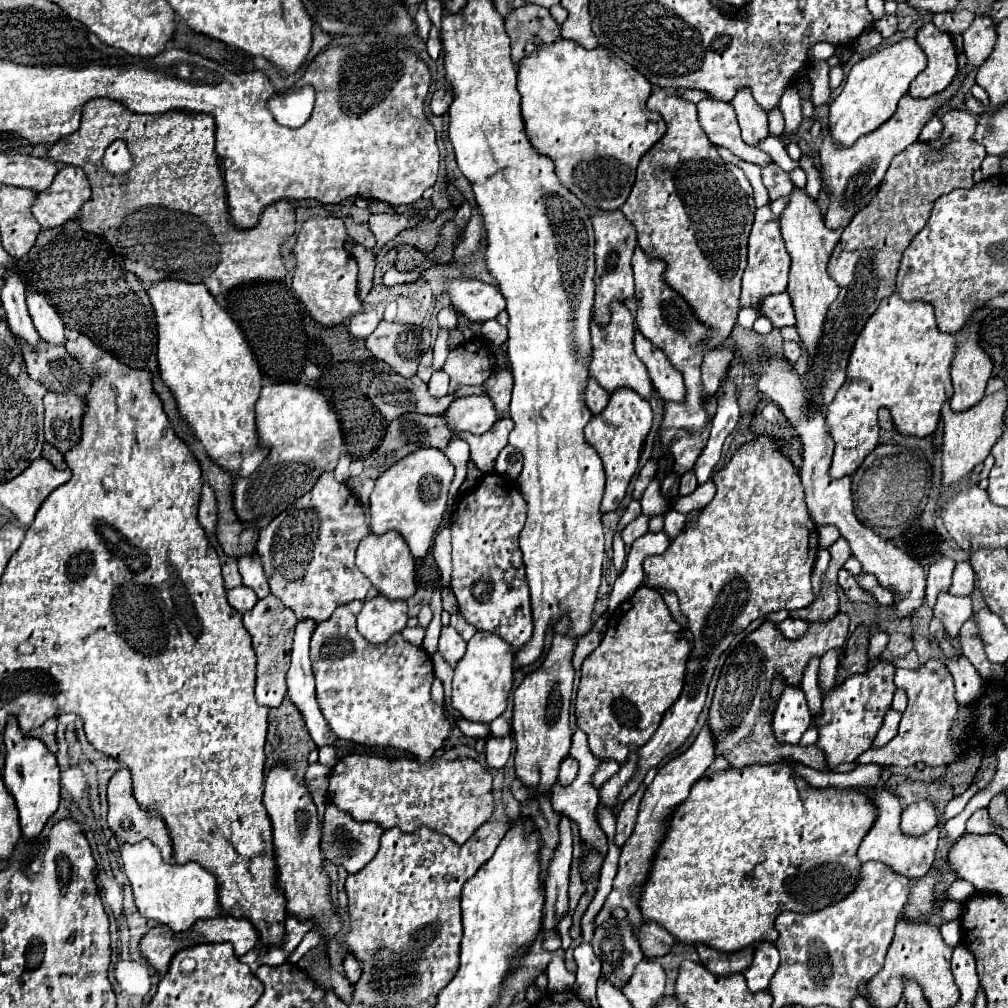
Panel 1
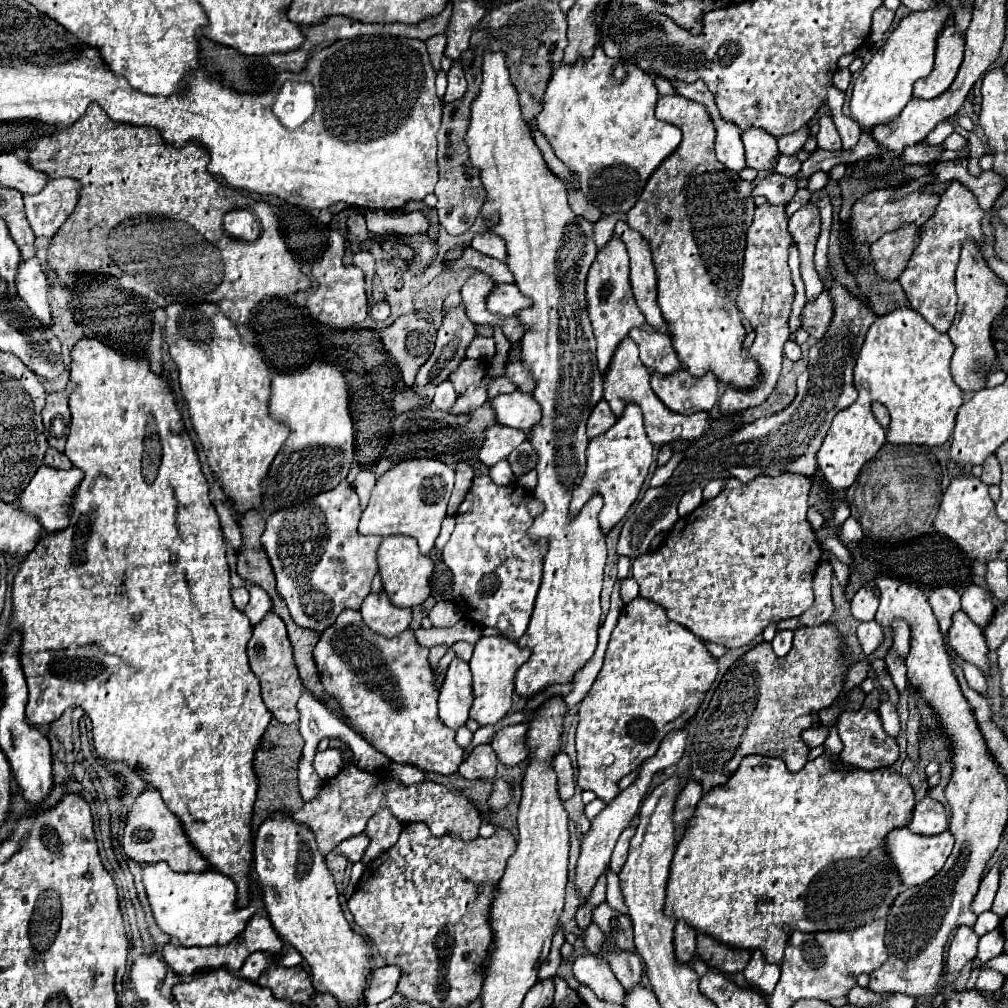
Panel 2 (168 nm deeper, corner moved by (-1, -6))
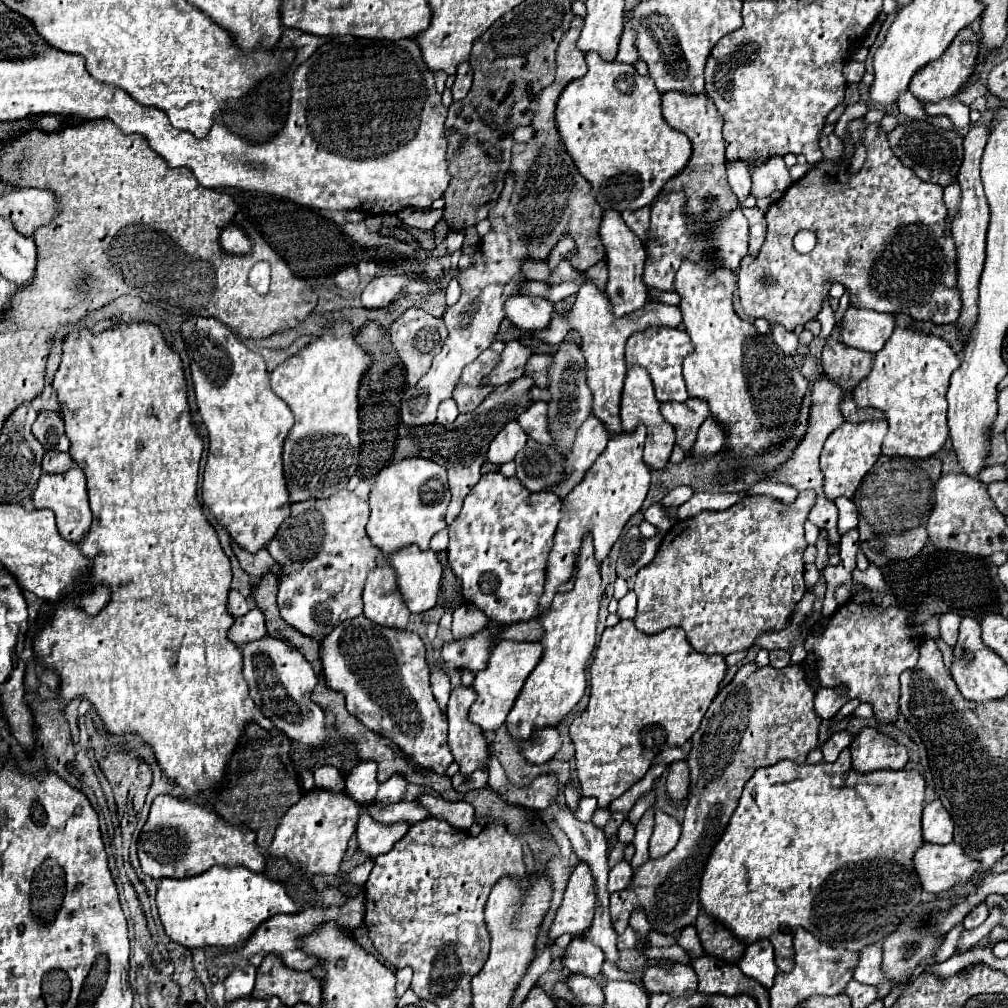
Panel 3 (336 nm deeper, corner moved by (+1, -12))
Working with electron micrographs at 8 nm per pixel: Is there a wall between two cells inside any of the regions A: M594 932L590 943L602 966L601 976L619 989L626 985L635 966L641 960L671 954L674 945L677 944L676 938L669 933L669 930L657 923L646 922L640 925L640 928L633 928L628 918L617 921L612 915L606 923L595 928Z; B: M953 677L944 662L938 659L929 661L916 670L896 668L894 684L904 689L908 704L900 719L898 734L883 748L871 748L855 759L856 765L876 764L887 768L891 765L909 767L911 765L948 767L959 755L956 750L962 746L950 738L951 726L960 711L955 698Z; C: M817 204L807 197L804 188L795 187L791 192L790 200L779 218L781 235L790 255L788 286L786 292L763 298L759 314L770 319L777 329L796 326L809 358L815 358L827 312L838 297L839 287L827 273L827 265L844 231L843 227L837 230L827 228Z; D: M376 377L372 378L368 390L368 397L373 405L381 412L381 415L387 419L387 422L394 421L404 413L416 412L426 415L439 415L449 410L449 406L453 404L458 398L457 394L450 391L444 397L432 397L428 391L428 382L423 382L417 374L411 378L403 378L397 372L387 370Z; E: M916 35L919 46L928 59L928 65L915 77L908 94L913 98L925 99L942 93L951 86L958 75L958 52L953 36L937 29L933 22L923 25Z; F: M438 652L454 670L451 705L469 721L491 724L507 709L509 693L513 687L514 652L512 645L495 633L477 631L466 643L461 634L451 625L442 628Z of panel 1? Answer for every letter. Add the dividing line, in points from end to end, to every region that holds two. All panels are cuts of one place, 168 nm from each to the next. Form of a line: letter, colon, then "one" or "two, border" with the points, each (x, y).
A: two, border (634, 928), (633, 933), (640, 945), (643, 958)
B: one
C: two, border (787, 292), (794, 311), (796, 325)
D: one
E: one
F: two, border (467, 643), (466, 649), (456, 663), (454, 670)

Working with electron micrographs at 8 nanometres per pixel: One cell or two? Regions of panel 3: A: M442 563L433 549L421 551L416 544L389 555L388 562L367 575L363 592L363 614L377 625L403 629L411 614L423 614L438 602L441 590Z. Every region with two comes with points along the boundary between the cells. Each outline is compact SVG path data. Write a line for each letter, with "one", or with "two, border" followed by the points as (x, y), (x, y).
A: two, border (388, 561), (395, 571), (398, 590), (411, 613)

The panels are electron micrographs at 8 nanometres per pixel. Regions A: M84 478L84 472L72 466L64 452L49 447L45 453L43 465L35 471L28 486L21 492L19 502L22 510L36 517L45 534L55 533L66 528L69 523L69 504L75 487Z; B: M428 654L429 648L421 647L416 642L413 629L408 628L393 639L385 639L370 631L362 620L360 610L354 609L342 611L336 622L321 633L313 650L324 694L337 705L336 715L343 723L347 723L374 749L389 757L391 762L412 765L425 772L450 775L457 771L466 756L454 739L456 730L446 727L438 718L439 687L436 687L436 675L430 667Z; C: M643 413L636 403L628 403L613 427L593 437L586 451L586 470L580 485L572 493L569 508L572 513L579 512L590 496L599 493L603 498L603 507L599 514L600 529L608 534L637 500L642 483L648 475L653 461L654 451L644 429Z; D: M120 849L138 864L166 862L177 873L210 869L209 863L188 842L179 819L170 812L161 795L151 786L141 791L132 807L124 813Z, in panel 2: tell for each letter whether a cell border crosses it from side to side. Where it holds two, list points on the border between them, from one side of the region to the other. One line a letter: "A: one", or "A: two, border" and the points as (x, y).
A: two, border (43, 464), (61, 469), (72, 467)
B: one
C: one
D: one

